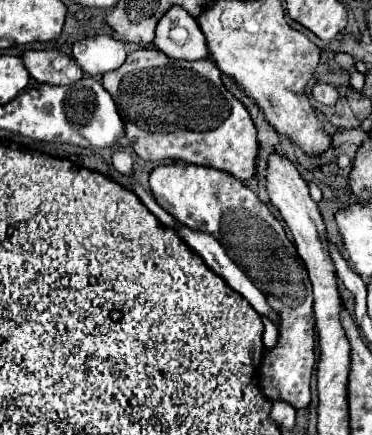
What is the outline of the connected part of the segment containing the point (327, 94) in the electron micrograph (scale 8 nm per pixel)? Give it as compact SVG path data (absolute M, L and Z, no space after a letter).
M314 84L314 88L312 88L312 96L320 102L320 104L324 104L324 106L334 106L336 102L338 102L338 90L334 88L334 86L330 86L330 84Z

